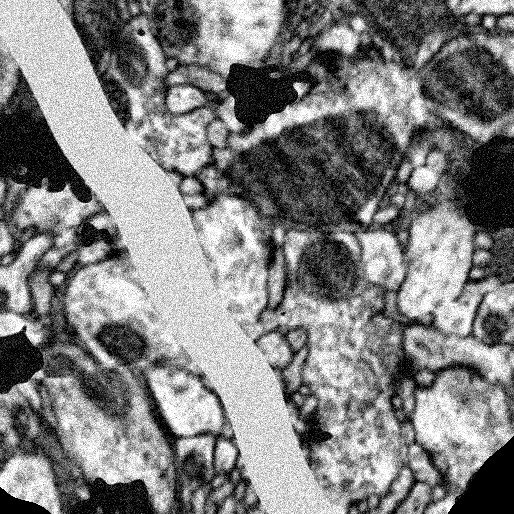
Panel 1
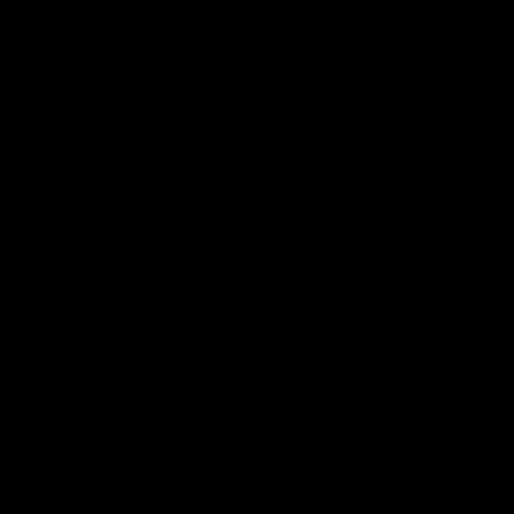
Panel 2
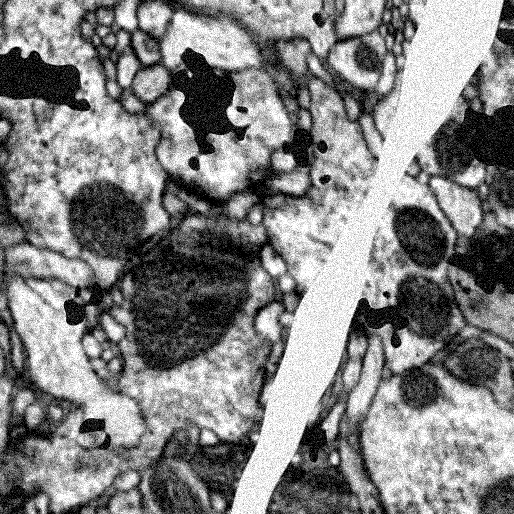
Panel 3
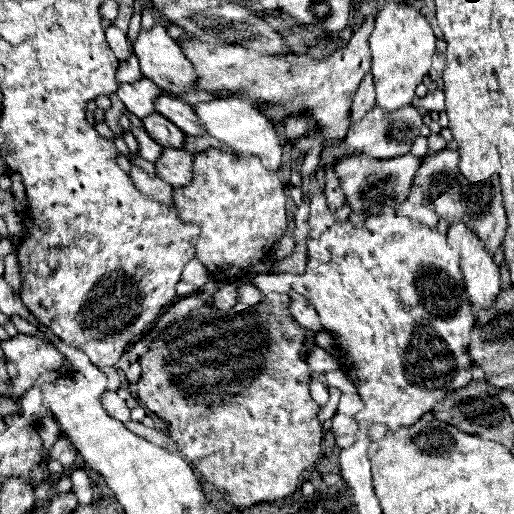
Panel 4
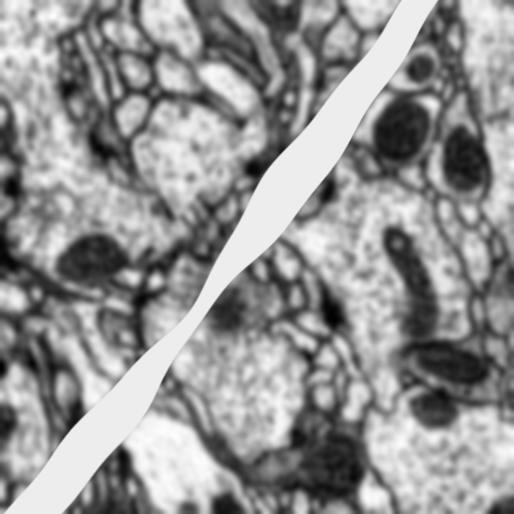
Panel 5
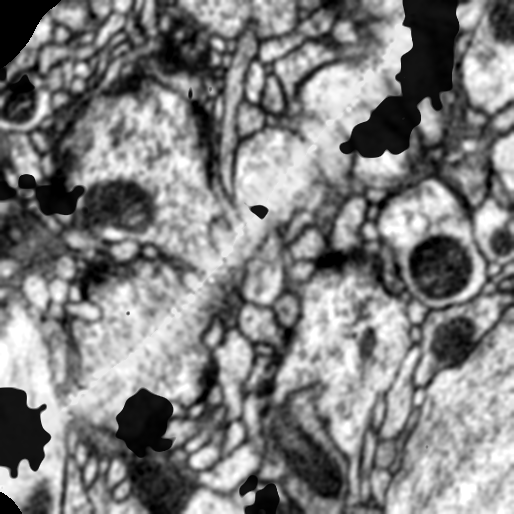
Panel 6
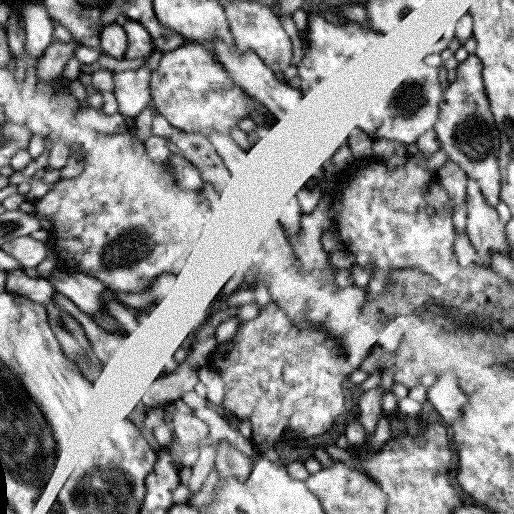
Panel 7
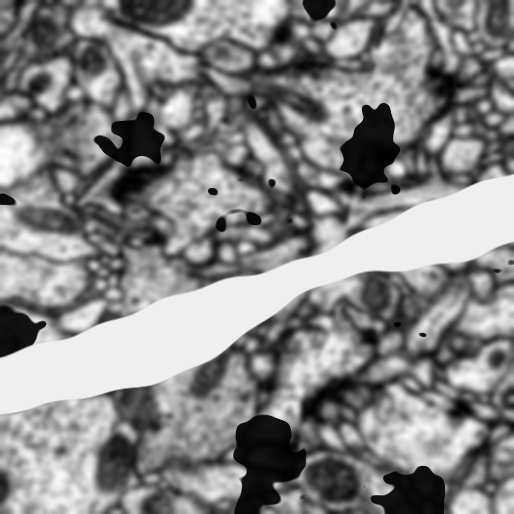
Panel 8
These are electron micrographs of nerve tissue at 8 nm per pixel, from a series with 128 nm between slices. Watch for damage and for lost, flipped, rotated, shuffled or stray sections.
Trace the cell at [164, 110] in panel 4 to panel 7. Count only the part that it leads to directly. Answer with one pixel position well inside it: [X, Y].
[246, 69]

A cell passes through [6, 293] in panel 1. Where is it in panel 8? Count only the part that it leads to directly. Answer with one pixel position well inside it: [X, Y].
[469, 509]

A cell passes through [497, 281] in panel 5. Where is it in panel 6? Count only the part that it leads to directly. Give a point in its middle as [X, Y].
[385, 456]

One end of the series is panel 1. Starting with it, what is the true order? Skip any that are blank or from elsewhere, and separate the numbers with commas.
1, 3, 4, 5, 6, 7, 8

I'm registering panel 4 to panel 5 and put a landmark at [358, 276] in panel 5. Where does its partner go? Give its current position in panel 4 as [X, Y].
[370, 321]

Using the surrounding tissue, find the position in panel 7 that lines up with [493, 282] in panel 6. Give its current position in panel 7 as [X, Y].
[453, 67]

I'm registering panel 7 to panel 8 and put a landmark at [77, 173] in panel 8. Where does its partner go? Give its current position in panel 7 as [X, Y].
[285, 465]

